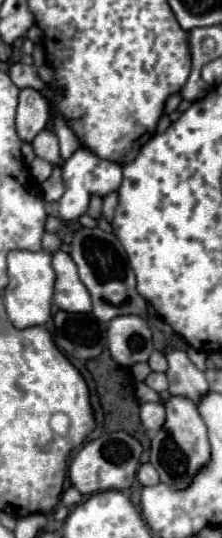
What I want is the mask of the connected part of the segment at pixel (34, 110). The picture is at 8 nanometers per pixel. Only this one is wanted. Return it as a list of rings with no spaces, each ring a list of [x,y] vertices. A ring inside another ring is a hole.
[[[21,89],[17,105],[17,135],[31,143],[33,137],[49,123],[49,105],[35,89]]]

